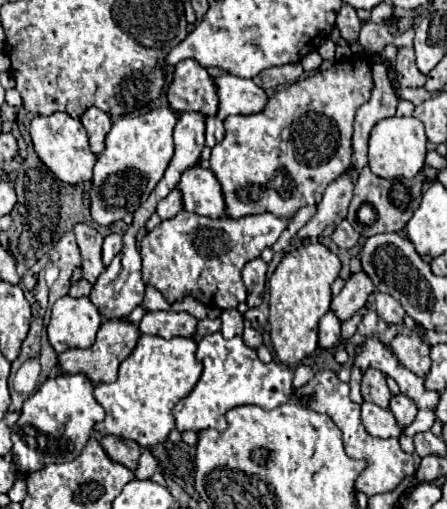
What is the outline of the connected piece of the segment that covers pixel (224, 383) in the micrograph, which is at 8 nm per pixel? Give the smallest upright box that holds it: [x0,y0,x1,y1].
[173,332,295,432]

